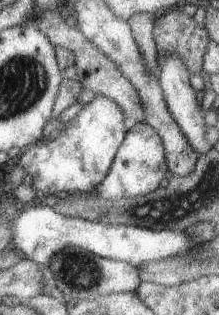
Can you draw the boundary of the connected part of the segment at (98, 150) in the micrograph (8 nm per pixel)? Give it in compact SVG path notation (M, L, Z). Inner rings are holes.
M95 93L93 99L83 104L83 109L71 121L66 121L54 140L43 140L20 151L17 165L21 165L31 176L32 187L47 196L60 195L66 191L93 193L109 171L126 134L123 115L115 101Z

